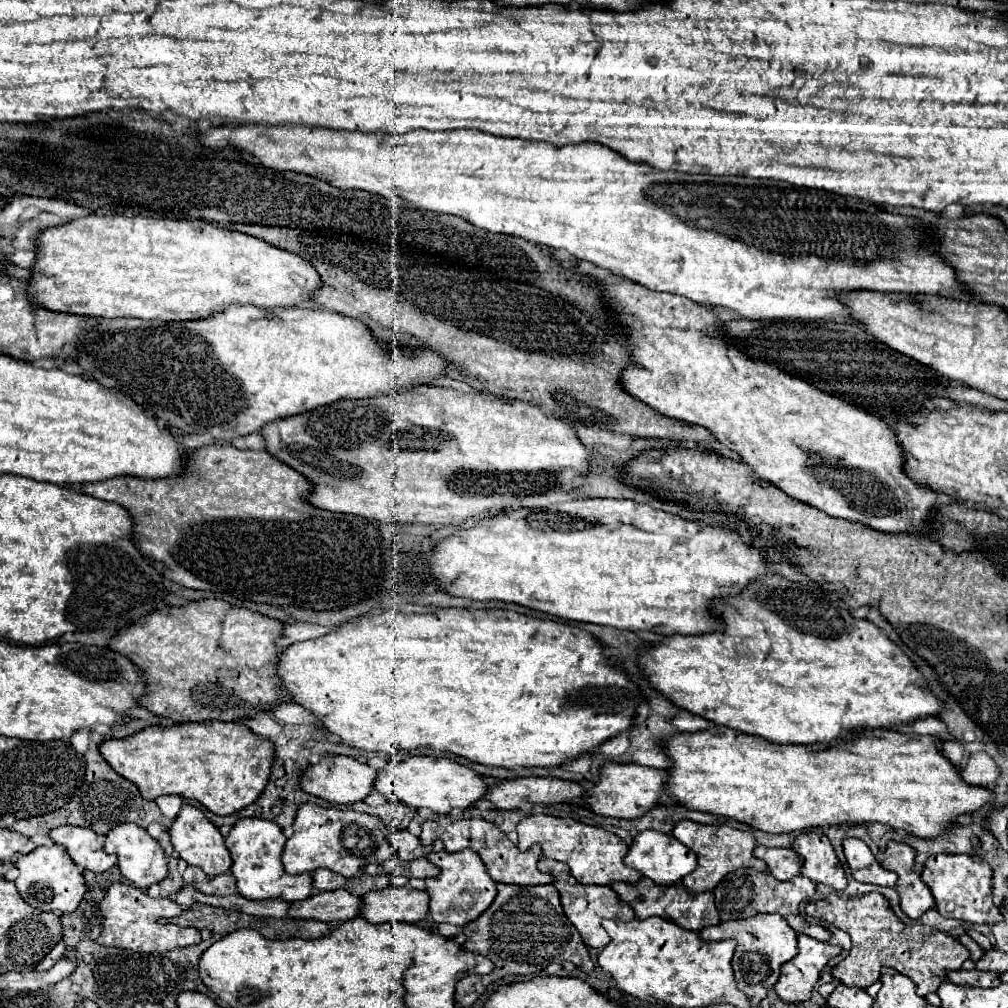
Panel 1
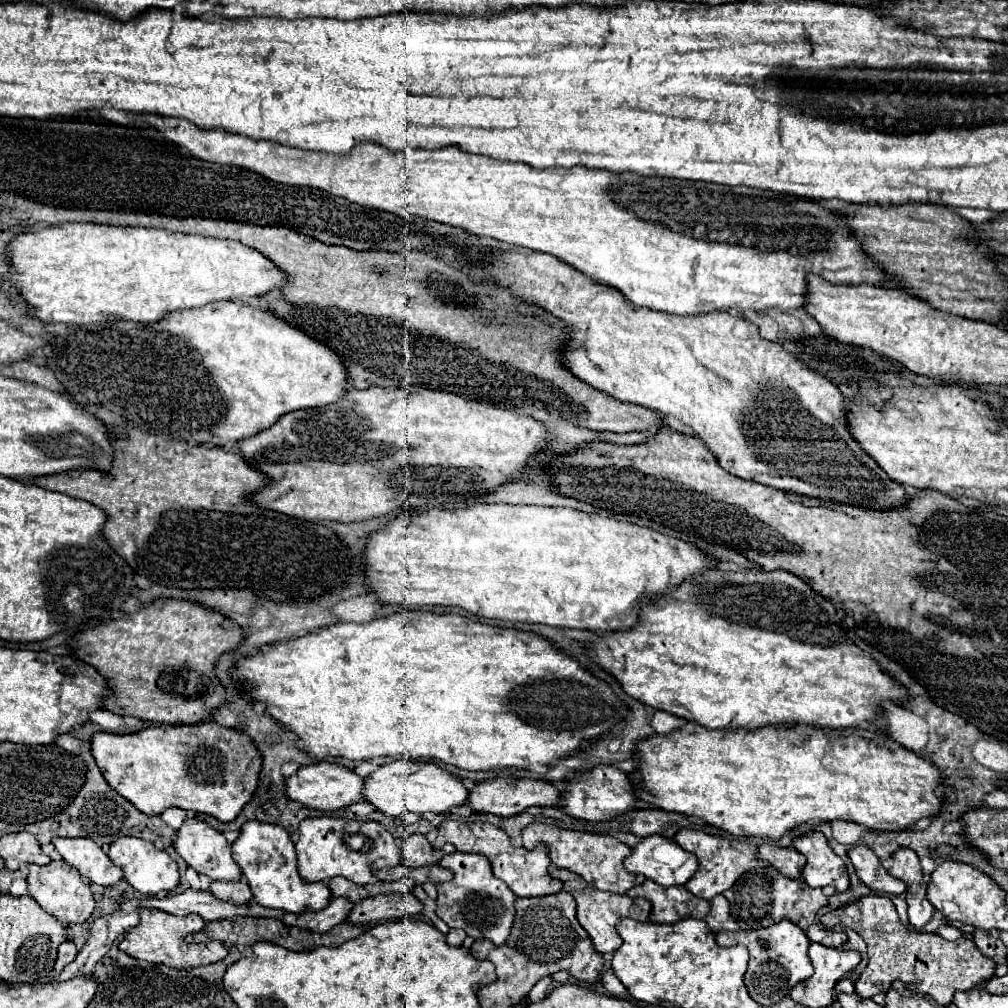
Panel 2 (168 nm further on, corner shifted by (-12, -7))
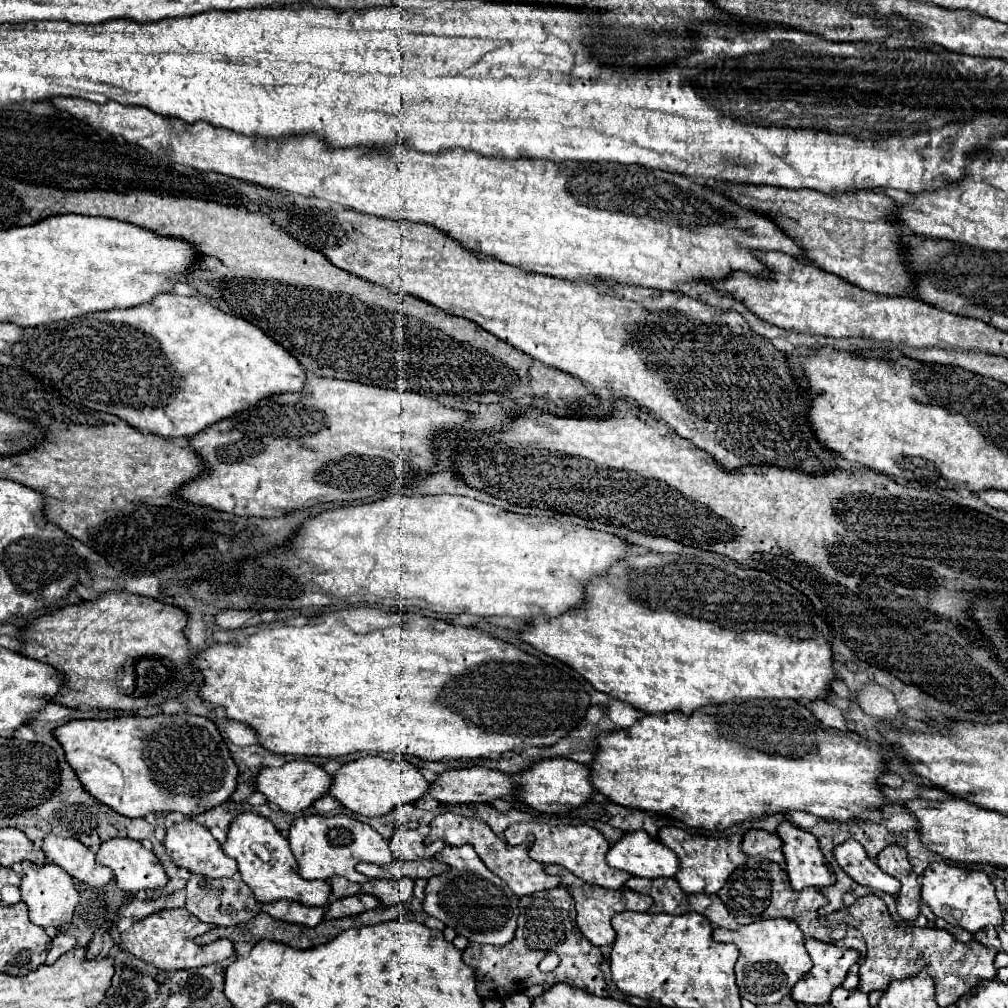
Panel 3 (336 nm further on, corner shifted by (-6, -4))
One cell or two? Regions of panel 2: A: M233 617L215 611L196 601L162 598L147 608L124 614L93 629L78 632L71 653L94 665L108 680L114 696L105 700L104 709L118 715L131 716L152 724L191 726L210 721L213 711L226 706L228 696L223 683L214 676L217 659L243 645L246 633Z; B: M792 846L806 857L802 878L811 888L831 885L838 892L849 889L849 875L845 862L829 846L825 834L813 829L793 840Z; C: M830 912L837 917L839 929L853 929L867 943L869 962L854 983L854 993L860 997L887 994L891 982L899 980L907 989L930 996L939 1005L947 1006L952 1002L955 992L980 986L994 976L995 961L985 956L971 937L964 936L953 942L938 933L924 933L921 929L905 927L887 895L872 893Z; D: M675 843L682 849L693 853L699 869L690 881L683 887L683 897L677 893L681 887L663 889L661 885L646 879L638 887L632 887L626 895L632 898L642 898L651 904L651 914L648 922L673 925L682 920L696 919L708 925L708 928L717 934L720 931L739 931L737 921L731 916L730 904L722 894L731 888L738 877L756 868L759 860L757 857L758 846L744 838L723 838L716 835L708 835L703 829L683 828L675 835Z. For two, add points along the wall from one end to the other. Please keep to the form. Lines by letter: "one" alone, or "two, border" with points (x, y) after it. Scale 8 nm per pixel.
A: one
B: one
C: one
D: two, border (685, 886), (697, 896), (706, 899), (722, 894)

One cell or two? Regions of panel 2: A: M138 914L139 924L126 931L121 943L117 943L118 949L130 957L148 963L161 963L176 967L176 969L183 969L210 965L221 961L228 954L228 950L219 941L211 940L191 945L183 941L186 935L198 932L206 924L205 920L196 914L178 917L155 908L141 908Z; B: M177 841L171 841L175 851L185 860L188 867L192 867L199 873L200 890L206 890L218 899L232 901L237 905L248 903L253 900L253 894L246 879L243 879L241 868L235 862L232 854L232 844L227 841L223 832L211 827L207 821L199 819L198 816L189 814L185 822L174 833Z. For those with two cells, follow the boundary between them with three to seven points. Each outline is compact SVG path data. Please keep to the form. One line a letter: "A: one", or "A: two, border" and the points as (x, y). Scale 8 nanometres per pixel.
A: one
B: two, border (201, 875), (206, 875), (219, 881), (242, 879)

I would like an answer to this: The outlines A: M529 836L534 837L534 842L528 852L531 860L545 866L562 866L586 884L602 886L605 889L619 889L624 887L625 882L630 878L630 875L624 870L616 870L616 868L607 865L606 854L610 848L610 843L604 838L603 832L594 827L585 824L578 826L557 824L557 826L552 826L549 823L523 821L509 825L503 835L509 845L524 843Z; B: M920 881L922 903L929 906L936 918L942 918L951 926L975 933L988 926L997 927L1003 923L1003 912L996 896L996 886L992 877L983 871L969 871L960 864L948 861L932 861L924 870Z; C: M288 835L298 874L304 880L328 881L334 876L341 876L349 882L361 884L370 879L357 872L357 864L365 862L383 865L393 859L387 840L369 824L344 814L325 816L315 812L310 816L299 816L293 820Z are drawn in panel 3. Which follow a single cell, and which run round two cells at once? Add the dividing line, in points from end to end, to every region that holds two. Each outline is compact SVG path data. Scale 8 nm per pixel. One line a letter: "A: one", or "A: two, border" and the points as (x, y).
A: one
B: one
C: one

